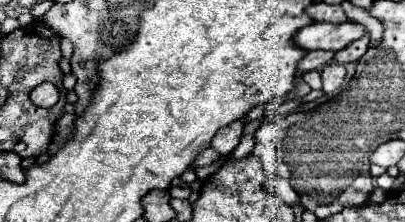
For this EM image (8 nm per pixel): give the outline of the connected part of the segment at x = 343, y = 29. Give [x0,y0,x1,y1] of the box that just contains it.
[294,24,366,52]

